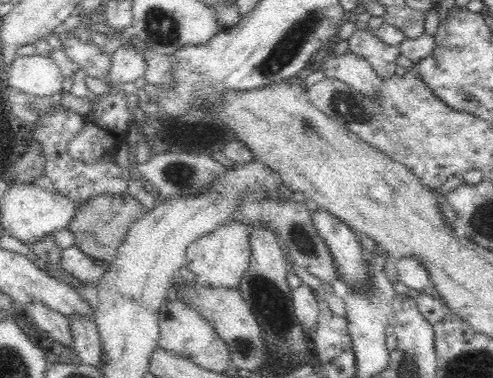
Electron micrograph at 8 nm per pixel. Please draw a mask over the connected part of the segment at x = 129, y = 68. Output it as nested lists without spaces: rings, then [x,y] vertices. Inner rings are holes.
[[[133,45],[119,47],[111,56],[113,64],[109,68],[107,79],[111,84],[122,85],[126,82],[135,82],[137,78],[143,77],[147,61],[143,53],[137,51]]]

